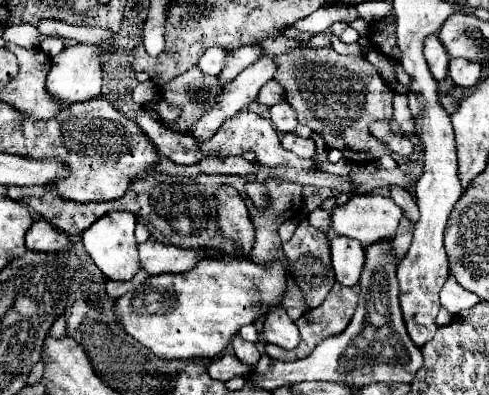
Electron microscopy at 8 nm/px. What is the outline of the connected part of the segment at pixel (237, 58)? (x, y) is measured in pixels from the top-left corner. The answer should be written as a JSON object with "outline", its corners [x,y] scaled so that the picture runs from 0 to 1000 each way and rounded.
{"outline":[[[503,114],[491,119],[483,129],[474,129],[474,149],[466,149],[466,170],[458,170],[458,180],[446,190],[454,200],[454,210],[474,205],[499,170],[507,170],[511,159],[519,159],[524,149],[532,149],[540,139],[540,124],[532,114]]]}

